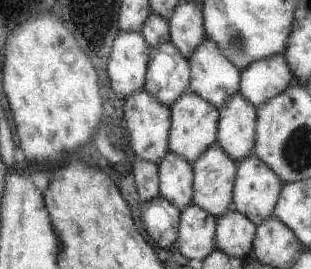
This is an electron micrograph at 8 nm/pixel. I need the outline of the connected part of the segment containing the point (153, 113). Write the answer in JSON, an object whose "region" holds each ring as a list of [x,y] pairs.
{"region":[[[145,88],[124,100],[126,103],[123,105],[123,118],[126,120],[127,134],[130,134],[130,146],[138,157],[146,162],[154,163],[158,170],[159,164],[169,151],[170,109],[158,103]]]}

